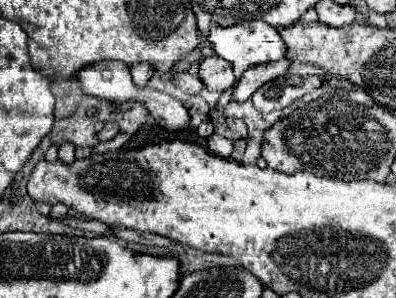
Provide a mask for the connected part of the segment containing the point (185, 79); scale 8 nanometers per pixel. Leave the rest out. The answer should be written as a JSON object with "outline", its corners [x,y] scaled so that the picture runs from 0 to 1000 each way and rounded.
{"outline":[[[477,242],[442,248],[442,282],[472,315],[503,315],[513,302],[513,275],[503,255],[482,255]]]}

